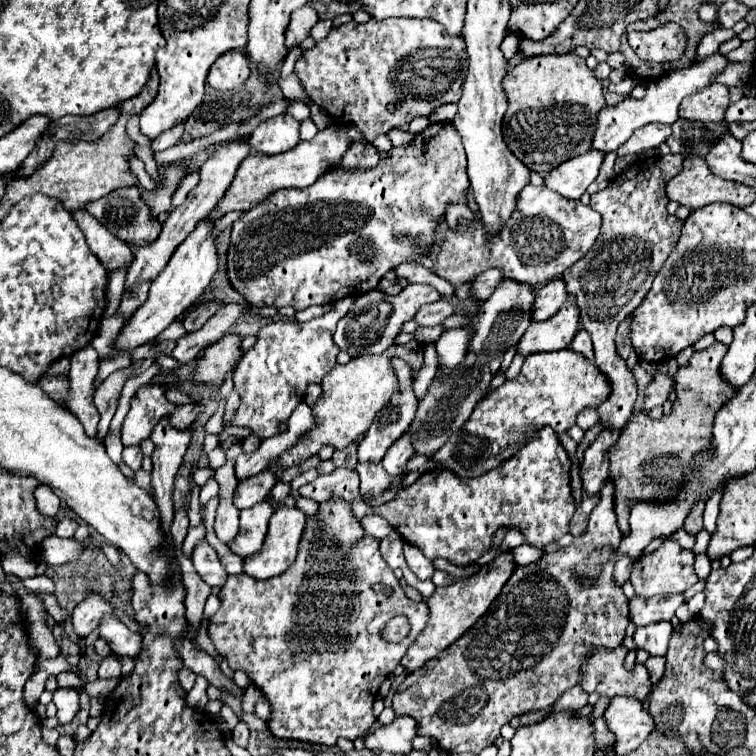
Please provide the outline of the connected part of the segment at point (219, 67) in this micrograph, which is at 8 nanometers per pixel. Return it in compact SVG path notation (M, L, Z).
M239 50L225 52L221 60L217 60L207 76L207 84L215 90L237 90L249 78L249 64L245 54Z

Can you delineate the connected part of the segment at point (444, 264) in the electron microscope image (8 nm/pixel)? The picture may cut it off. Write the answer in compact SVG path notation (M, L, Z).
M529 186L519 194L515 214L505 222L501 234L491 242L485 238L481 222L473 232L459 226L457 232L447 230L447 238L441 246L433 272L451 284L459 286L465 280L475 278L487 268L501 268L507 278L529 284L543 284L559 278L569 266L581 260L599 236L601 216L591 206L583 206L579 200L569 200L549 188Z

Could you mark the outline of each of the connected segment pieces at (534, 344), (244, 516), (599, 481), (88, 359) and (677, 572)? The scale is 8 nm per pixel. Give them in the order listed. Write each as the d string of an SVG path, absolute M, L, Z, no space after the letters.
M563 304L563 308L545 322L531 322L529 330L517 344L519 356L529 356L533 352L563 350L571 344L575 332L579 330L579 312L575 304Z
M267 500L255 504L253 508L241 510L241 524L239 524L241 528L229 548L239 556L251 556L253 552L259 552L265 540L265 532L269 528L271 514L273 514L273 506Z
M603 430L595 442L585 450L583 462L581 462L581 480L583 490L589 496L599 494L599 488L609 478L609 448L617 442L619 432L617 430Z
M85 346L81 352L73 352L71 356L71 372L69 372L69 396L67 396L67 410L73 412L79 422L83 424L87 436L97 440L97 424L99 412L93 404L93 380L97 376L99 356L93 346Z
M665 542L662 546L655 550L653 554L647 554L643 558L637 560L639 572L631 574L631 584L635 588L635 594L641 598L651 598L651 596L671 596L677 592L685 592L687 588L691 588L699 578L693 570L693 552L679 548L677 542Z

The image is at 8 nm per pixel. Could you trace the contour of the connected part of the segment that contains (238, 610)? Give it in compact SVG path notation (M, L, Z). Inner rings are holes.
M345 500L323 502L319 514L307 518L307 528L299 544L297 560L281 576L273 576L269 580L253 580L245 574L229 576L225 586L219 590L219 600L219 610L209 618L209 636L217 652L227 658L229 666L233 670L247 672L247 676L263 690L263 694L271 702L273 714L269 720L269 730L273 732L273 736L295 738L325 746L335 746L337 738L355 740L375 722L373 702L381 682L399 666L401 656L407 652L407 648L413 644L413 640L429 620L429 606L425 602L413 602L405 596L397 576L381 558L379 540L363 532L361 524L353 518L351 506ZM329 546L337 546L339 550L331 554L331 560L329 554L327 558L321 558L321 552L329 552ZM343 564L349 564L351 588L356 586L356 590L343 590L341 586L333 590L333 574L341 572L345 568ZM375 582L391 586L395 594L391 598L385 598L387 595L373 590ZM399 614L409 618L409 636L399 644L381 640L379 634L385 622ZM299 624L303 626L301 636L295 632ZM297 642L305 642L299 652Z

